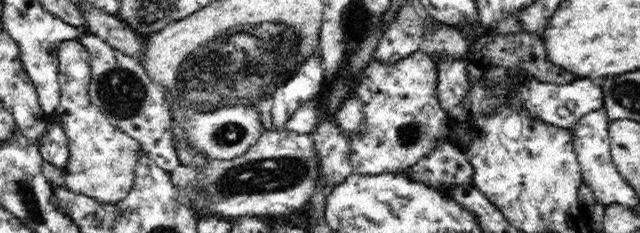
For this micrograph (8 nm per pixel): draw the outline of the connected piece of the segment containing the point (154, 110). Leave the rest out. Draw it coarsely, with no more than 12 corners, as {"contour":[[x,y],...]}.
{"contour":[[92,34],[89,96],[169,175],[178,167],[163,88]]}

